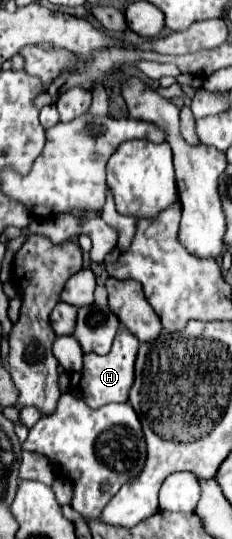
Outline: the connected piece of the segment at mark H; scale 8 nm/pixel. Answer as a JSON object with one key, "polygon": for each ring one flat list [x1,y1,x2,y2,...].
{"polygon":[[122,327,118,331,114,345,112,345,112,351,108,355,84,354,78,393,90,407,98,409,98,407,108,405,108,403,128,401,128,389,132,387,132,381,134,381,134,359,136,359,138,345,140,345,138,339,126,327]]}

